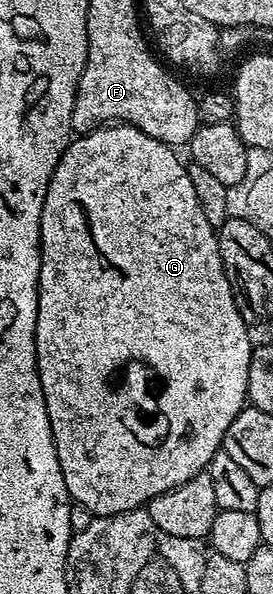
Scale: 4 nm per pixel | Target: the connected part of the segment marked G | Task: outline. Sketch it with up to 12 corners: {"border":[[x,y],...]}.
{"border":[[70,139],[35,350],[94,517],[206,471],[255,347],[168,144]]}

